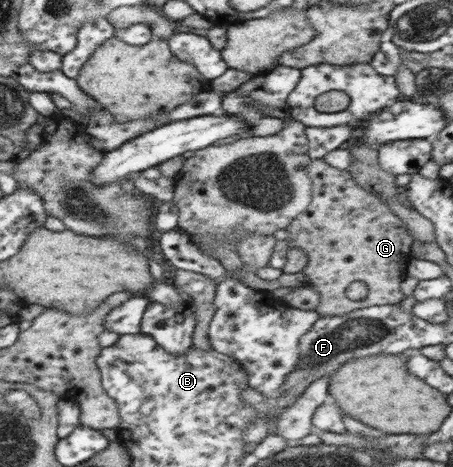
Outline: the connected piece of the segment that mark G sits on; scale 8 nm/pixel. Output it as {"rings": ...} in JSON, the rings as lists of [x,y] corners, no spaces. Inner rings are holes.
{"rings":[[[316,159],[306,165],[306,172],[312,184],[312,201],[306,212],[298,214],[285,229],[289,234],[289,246],[302,248],[302,252],[306,252],[308,256],[308,264],[302,272],[308,276],[309,285],[320,295],[317,313],[320,316],[342,316],[364,307],[399,303],[404,297],[400,284],[406,277],[406,264],[411,258],[410,246],[415,239],[408,234],[405,223],[375,193],[357,186],[349,171],[334,168],[324,159]],[[356,280],[365,282],[368,287],[368,294],[364,299],[351,300],[344,293]]]}

